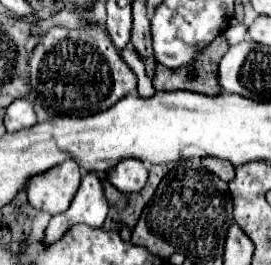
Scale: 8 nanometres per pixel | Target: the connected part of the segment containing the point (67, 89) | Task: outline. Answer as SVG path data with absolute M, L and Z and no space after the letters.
M102 26L88 30L50 28L30 58L30 86L50 116L92 116L136 90L136 74L120 58Z

